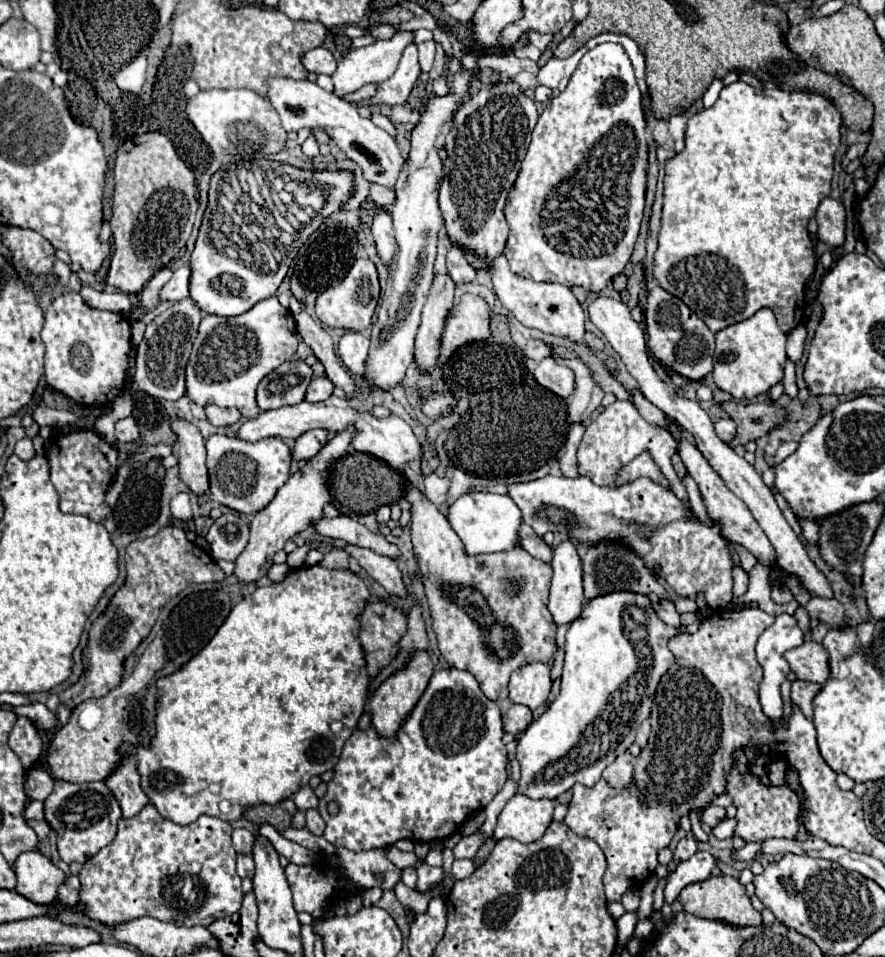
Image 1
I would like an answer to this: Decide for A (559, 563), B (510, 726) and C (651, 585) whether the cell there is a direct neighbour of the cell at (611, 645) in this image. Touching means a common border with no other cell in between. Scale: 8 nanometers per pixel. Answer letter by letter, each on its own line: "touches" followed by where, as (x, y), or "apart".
A: touches (579, 615)
B: touches (526, 728)
C: touches (617, 590)

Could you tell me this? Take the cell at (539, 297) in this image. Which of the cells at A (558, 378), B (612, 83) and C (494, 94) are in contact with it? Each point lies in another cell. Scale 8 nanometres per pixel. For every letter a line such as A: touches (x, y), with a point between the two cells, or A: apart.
A: apart
B: touches (529, 277)
C: touches (481, 258)

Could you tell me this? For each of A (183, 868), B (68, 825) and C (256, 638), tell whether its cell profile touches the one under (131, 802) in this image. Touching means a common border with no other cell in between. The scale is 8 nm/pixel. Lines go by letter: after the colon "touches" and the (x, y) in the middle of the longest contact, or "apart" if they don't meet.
A: touches (136, 814)
B: touches (114, 797)
C: touches (139, 777)

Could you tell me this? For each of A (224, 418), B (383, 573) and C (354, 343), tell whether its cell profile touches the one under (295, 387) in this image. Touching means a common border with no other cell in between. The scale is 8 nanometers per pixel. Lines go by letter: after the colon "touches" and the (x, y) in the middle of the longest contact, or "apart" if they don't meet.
A: apart
B: apart
C: apart

